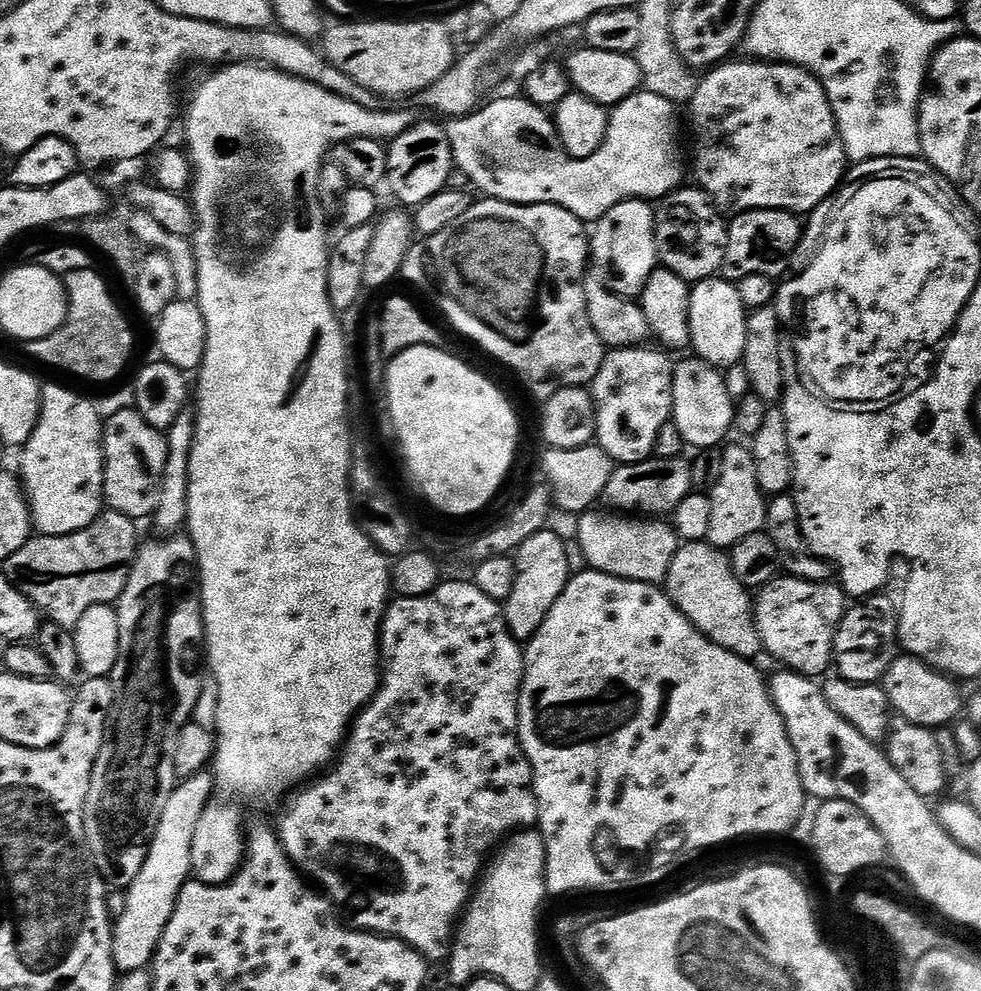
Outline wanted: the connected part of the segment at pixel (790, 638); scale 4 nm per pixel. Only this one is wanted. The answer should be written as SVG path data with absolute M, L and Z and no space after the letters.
M795 574L772 580L760 593L755 593L752 619L755 621L759 643L776 660L781 660L785 669L798 672L801 676L815 677L824 667L829 667L832 655L832 634L836 631L841 616L846 611L846 596L835 583L819 580L801 580Z

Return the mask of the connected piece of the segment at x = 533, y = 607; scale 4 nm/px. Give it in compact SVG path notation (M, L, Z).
M541 530L530 534L517 545L514 553L512 588L502 601L502 615L508 631L517 642L531 640L536 627L544 620L548 608L560 596L561 589L570 579L564 546L554 533L548 531Z

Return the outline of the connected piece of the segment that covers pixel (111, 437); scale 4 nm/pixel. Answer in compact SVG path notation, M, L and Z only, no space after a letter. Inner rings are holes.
M135 407L120 408L109 420L105 419L100 437L100 454L104 457L100 483L103 503L111 511L120 512L137 522L143 521L143 516L151 517L154 512L152 487L157 487L167 451L165 433L146 423Z

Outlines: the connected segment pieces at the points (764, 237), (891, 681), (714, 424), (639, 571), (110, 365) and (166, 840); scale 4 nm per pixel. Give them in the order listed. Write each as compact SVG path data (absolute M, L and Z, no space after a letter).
M755 208L749 212L735 213L727 221L726 235L724 237L724 247L722 249L722 260L726 265L729 264L732 268L737 268L737 273L740 274L758 274L759 276L771 277L772 271L776 267L781 267L782 261L787 257L787 254L795 246L796 240L801 234L801 221L791 212L783 212L781 208Z
M900 654L900 657L882 672L882 687L888 699L891 711L896 712L909 724L920 724L924 728L939 729L939 724L947 720L955 721L962 708L962 700L956 697L956 688L951 679L943 672L929 668L923 660L917 660L915 656Z
M699 358L684 360L670 372L670 420L675 424L681 441L685 445L693 444L696 448L712 448L715 444L725 443L724 435L733 427L734 400L728 391L725 377L720 376L715 367L704 363Z
M596 511L581 512L575 517L576 544L589 564L587 567L592 572L605 572L623 580L659 585L664 579L668 561L678 547L676 529L671 523L660 518L641 518L636 514Z
M78 270L66 277L68 316L64 324L41 340L27 341L28 352L40 364L69 372L80 380L108 384L124 372L132 356L132 328L118 305L112 301L104 280L96 270Z
M202 774L191 775L180 782L180 785L165 798L164 805L160 808L160 817L156 820L152 841L148 844L148 853L143 853L141 866L131 883L127 885L124 909L121 910L110 934L112 962L121 973L144 968L156 951L156 944L160 941L165 925L168 924L169 916L172 915L176 894L190 872L188 850L192 845L196 819L210 800L208 788L210 792L209 779L207 782Z

